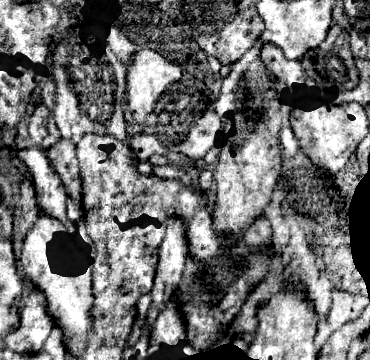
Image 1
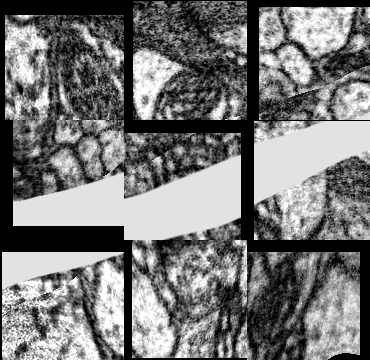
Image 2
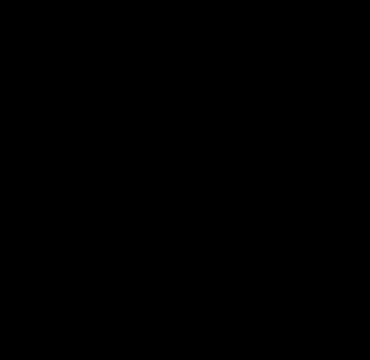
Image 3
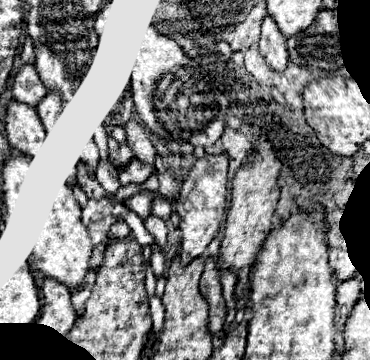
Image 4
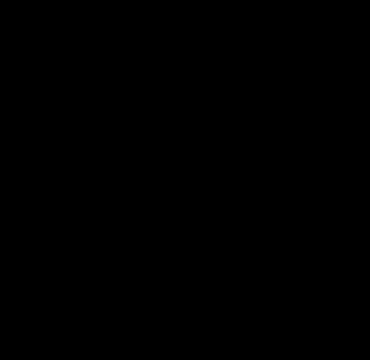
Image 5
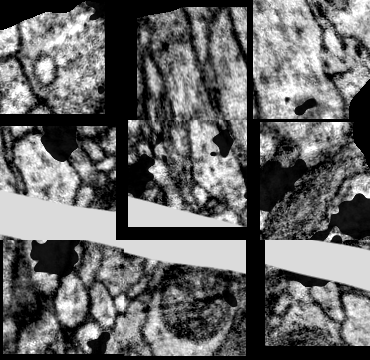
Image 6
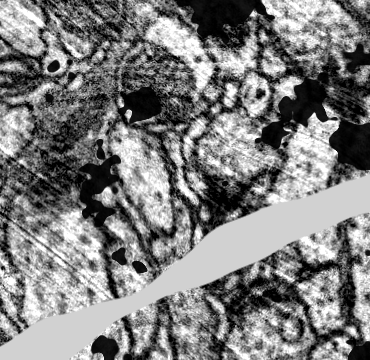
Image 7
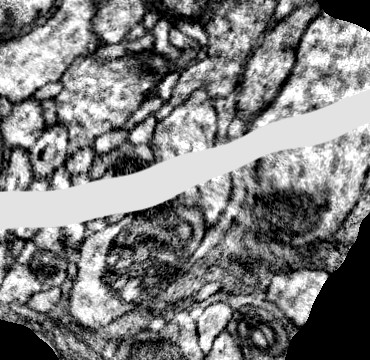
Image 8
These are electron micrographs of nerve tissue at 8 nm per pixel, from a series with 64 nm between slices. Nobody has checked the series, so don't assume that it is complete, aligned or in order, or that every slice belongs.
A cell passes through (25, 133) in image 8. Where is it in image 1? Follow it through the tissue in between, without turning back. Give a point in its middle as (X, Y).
(51, 199)

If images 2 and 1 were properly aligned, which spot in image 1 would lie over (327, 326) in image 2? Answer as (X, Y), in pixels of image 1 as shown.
(278, 320)

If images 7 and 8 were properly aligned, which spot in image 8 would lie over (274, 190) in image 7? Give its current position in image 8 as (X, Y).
(94, 48)

